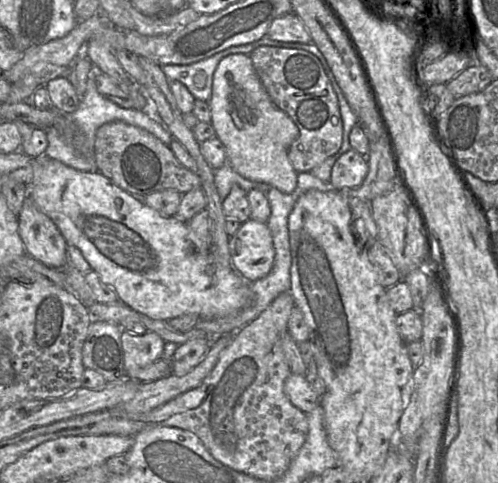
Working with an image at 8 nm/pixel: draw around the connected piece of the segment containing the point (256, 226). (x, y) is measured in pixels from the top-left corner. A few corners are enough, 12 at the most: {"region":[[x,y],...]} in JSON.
{"region":[[249,219],[229,239],[233,268],[248,282],[272,269],[266,223]]}

